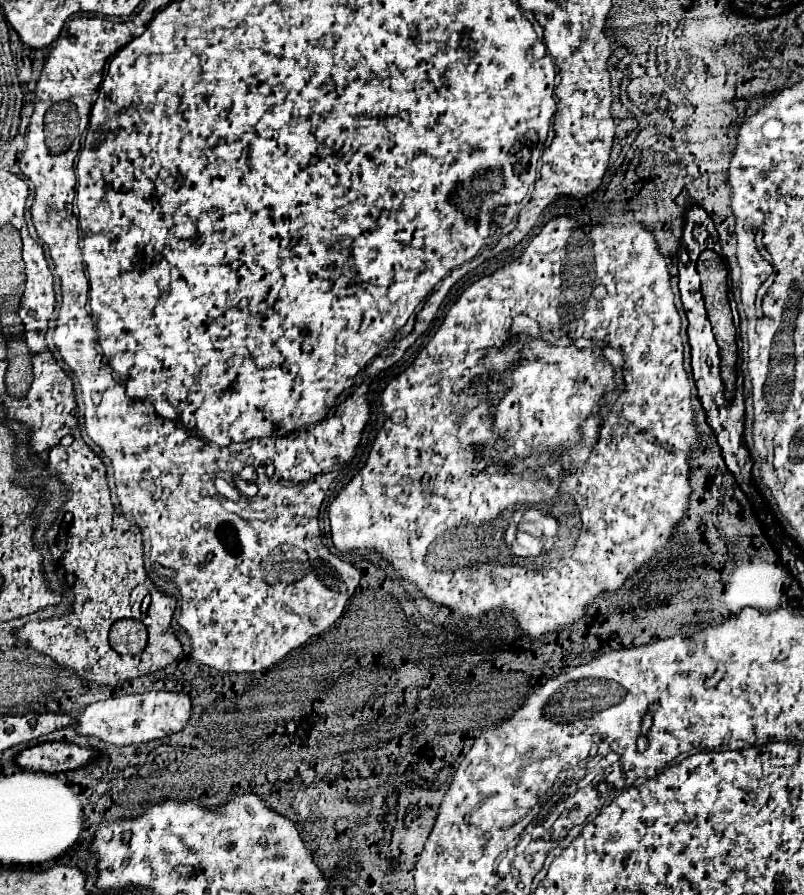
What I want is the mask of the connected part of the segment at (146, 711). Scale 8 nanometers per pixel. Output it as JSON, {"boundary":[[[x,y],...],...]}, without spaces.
{"boundary":[[[145,692],[145,694],[125,694],[113,696],[103,702],[93,702],[85,706],[75,716],[75,730],[83,736],[95,736],[103,742],[123,746],[123,744],[139,744],[155,738],[169,736],[185,728],[191,714],[191,700],[185,694],[175,692]]]}

